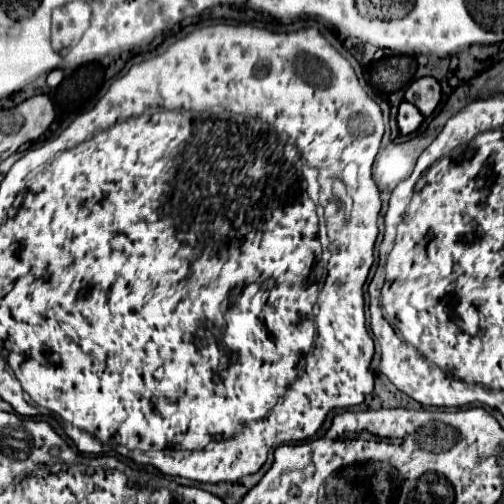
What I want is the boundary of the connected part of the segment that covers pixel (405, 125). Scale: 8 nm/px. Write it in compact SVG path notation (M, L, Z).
M406 100L400 104L398 126L400 126L402 134L412 134L422 124L422 120L424 120L424 116L420 114L420 110L414 104L410 104Z

